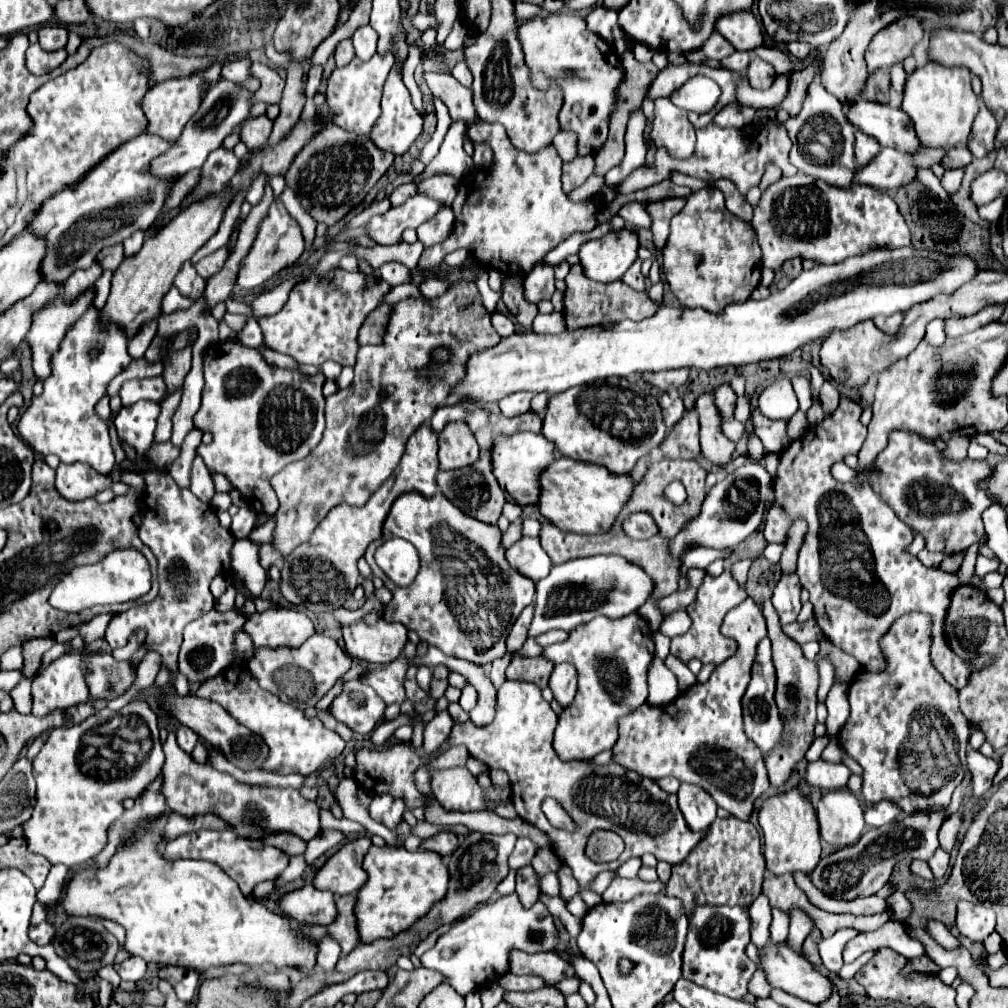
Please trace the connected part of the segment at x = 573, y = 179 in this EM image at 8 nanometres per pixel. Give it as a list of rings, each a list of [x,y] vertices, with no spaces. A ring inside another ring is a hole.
[[[577,156],[575,160],[565,162],[563,164],[563,176],[561,176],[563,192],[569,194],[575,188],[579,188],[593,174],[593,170],[595,170],[593,156]]]

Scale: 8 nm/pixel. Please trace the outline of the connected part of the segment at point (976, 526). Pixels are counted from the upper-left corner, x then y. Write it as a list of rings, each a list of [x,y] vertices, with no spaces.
[[[893,430],[887,448],[875,458],[869,484],[913,534],[925,538],[929,552],[955,554],[969,548],[985,534],[981,514],[993,504],[985,484],[989,476],[989,460],[949,460],[931,438],[911,430]]]

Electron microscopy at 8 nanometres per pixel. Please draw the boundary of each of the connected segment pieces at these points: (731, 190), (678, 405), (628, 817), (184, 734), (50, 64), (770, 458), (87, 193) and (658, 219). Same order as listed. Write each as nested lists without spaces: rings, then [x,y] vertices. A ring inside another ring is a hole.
[[[717,180],[713,184],[715,188],[719,188],[725,194],[725,206],[731,214],[735,214],[737,218],[749,222],[751,220],[751,206],[749,202],[739,194],[739,190],[729,182],[729,180]]]
[[[661,394],[659,404],[663,408],[663,422],[671,430],[683,418],[683,402],[681,400],[671,400],[667,394]]]
[[[507,680],[497,694],[497,716],[489,726],[477,728],[471,722],[455,724],[451,732],[451,744],[465,744],[469,754],[483,760],[489,768],[501,768],[511,778],[511,802],[517,814],[545,832],[553,842],[553,852],[563,866],[573,870],[580,887],[580,896],[588,909],[602,903],[602,896],[590,890],[593,878],[603,870],[613,870],[629,858],[653,854],[657,860],[679,864],[695,844],[703,838],[703,832],[691,832],[677,808],[677,796],[663,792],[653,780],[639,776],[619,764],[599,766],[593,760],[563,762],[551,746],[553,730],[557,726],[557,714],[549,702],[543,700],[541,688],[531,682]],[[545,798],[555,798],[575,822],[575,830],[567,832],[551,826],[541,810]],[[591,830],[613,830],[623,842],[625,850],[619,860],[609,864],[595,864],[585,856],[585,842]]]
[[[179,726],[179,728],[175,730],[175,736],[177,736],[177,744],[179,744],[181,750],[185,750],[187,754],[195,748],[195,744],[197,744],[197,740],[199,740],[199,736],[197,736],[195,732],[191,732],[191,728],[185,728],[185,726]]]
[[[31,44],[27,50],[27,68],[35,76],[43,76],[57,66],[61,66],[67,58],[67,50],[61,48],[59,52],[45,52],[39,44]]]
[[[768,452],[764,455],[765,468],[771,476],[770,488],[773,489],[777,478],[777,467],[779,465],[779,454]]]
[[[155,134],[137,136],[135,140],[129,140],[127,144],[123,144],[123,148],[117,148],[111,156],[107,156],[107,160],[103,160],[103,164],[99,164],[99,168],[95,168],[95,172],[91,172],[91,176],[87,176],[87,180],[83,180],[83,184],[79,184],[75,192],[59,192],[59,196],[53,196],[51,200],[47,200],[47,204],[43,204],[43,212],[35,216],[35,224],[31,224],[31,230],[39,232],[41,236],[47,236],[47,256],[43,258],[45,280],[63,284],[75,270],[89,268],[99,250],[103,250],[105,246],[121,244],[133,232],[147,230],[147,226],[155,222],[155,218],[163,210],[171,182],[157,180],[149,172],[149,162],[167,152],[169,148],[171,142],[163,140],[161,136]]]
[[[667,198],[661,202],[647,204],[647,212],[653,218],[653,238],[655,238],[657,250],[661,250],[663,244],[667,242],[669,222],[683,208],[683,204],[685,204],[685,198]]]

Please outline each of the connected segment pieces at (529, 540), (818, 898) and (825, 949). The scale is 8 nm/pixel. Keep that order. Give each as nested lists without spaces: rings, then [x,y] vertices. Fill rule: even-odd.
[[[523,536],[521,540],[517,540],[511,548],[507,548],[505,556],[515,570],[525,574],[533,582],[547,576],[551,568],[551,560],[541,548],[539,538],[533,538],[533,536]]]
[[[801,872],[795,874],[795,882],[799,884],[799,888],[807,894],[807,898],[811,900],[813,906],[825,910],[825,912],[833,912],[833,914],[857,914],[857,916],[867,916],[867,914],[877,914],[877,912],[885,912],[887,910],[887,902],[873,894],[869,898],[855,898],[855,900],[833,900],[823,896],[823,892],[819,892],[809,876],[803,876]]]
[[[839,928],[831,938],[823,938],[819,942],[819,954],[823,958],[823,965],[831,974],[837,974],[843,966],[843,948],[845,944],[859,934],[857,928]]]

